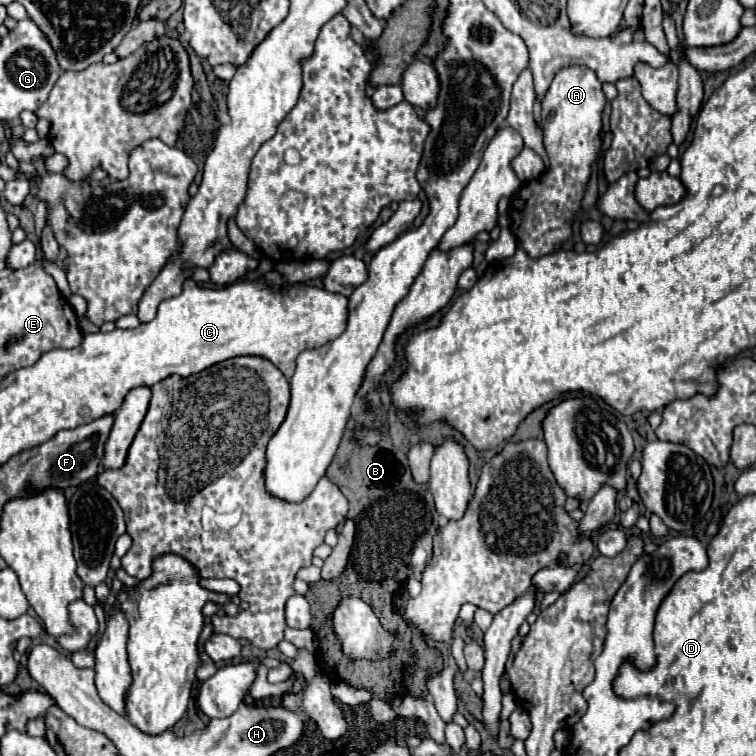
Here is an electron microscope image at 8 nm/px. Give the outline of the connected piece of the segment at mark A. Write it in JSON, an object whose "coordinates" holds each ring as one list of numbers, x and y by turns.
{"coordinates":[[580,65,558,71,542,99,540,129,544,135,544,149,550,159,550,169,542,171,540,177,522,183,522,187,510,197,508,209,510,231,514,233,518,247,522,247,532,259,556,253,574,233,574,215,580,209,592,175,592,165,596,163,602,147,604,105,606,99,602,93,602,83,594,71]]}

